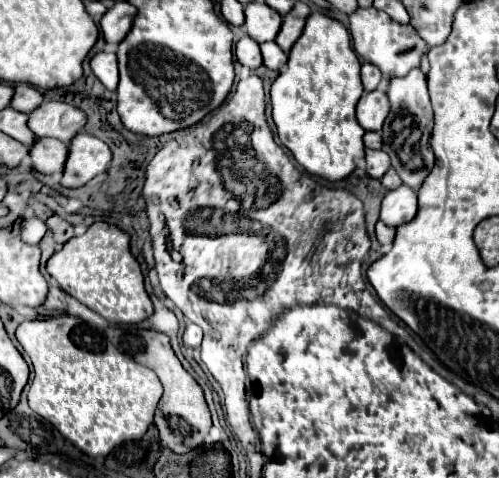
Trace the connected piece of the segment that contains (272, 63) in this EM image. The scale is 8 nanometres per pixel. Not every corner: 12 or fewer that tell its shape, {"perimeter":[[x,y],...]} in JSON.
{"perimeter":[[275,41],[263,43],[263,65],[281,71],[287,53]]}

